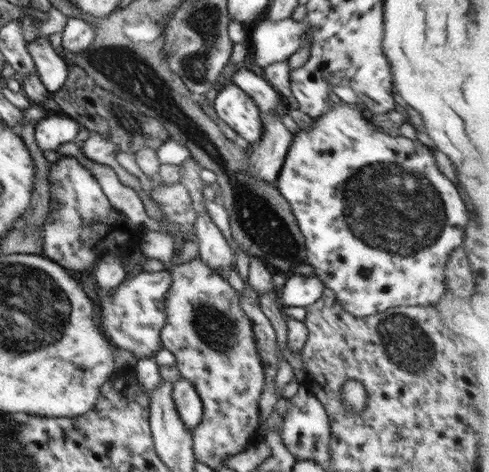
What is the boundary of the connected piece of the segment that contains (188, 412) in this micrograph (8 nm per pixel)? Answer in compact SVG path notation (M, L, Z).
M184 378L173 383L172 399L186 429L192 432L202 421L203 403L194 386Z

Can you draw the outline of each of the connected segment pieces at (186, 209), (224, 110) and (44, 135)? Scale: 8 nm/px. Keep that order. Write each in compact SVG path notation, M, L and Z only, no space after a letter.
M158 175L148 176L154 187L150 189L150 198L160 208L162 218L156 219L161 232L173 238L180 238L178 244L193 240L196 222L196 209L192 205L190 193L182 183L164 183Z
M224 83L214 101L214 108L237 136L250 144L258 144L262 138L263 123L260 121L258 105L239 86Z
M57 112L35 123L35 139L42 151L57 150L64 142L72 142L79 130L80 123Z

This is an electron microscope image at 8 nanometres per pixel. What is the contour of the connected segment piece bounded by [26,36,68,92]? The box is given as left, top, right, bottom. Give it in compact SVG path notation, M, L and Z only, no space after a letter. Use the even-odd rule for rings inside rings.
M40 36L28 42L28 52L44 86L51 92L60 90L68 78L68 63L54 49L48 37Z

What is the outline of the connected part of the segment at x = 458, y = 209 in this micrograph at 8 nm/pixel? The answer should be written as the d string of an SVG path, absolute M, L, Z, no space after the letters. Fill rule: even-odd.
M334 104L332 109L328 109L322 116L313 119L312 127L300 129L295 134L285 158L285 165L282 165L280 170L276 187L289 202L291 211L298 222L298 228L306 238L306 252L308 252L306 264L312 266L315 275L322 283L336 293L338 302L350 315L367 317L395 306L434 305L443 296L446 287L445 266L448 255L456 247L463 245L464 231L471 216L468 216L466 206L462 204L456 186L442 174L432 151L419 140L414 141L402 135L382 133L354 104Z

